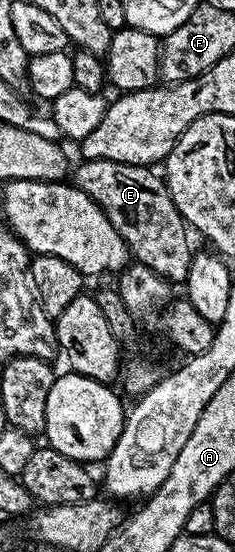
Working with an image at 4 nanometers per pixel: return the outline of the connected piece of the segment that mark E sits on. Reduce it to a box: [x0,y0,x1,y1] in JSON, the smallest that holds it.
[74,159,194,283]

